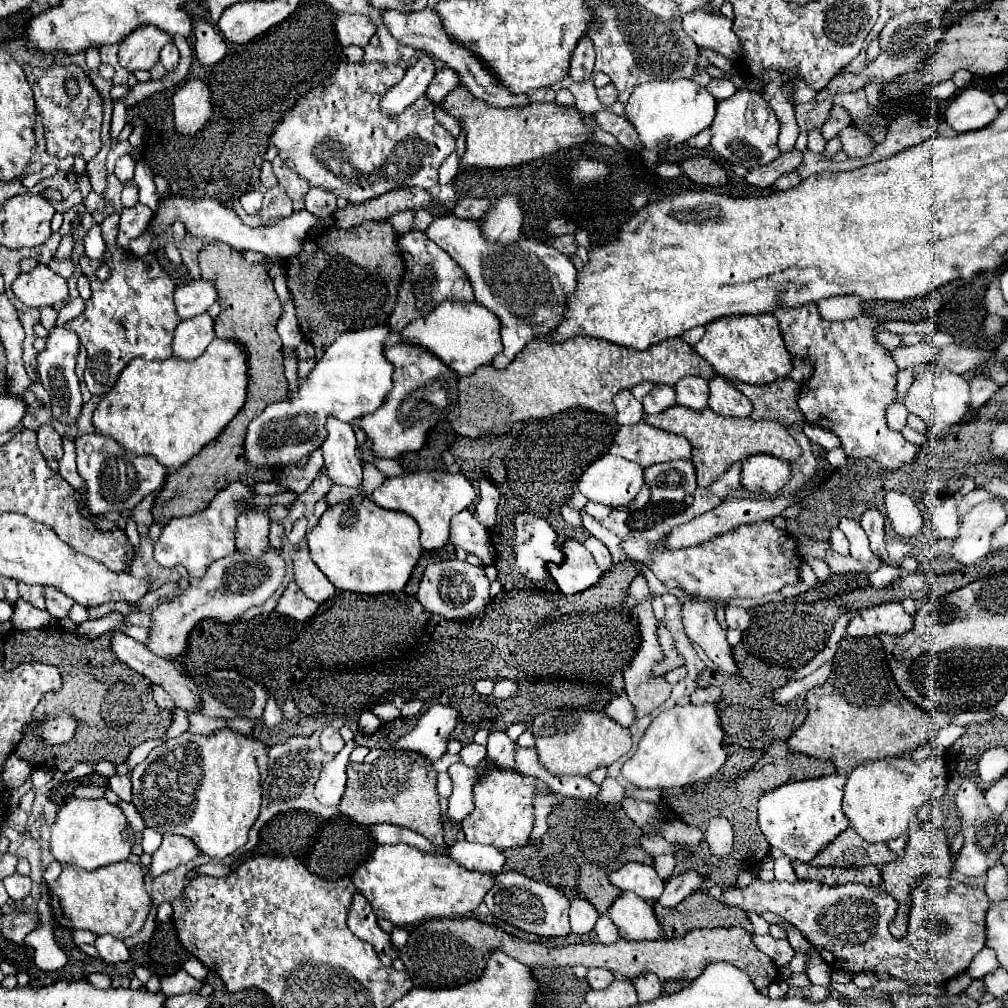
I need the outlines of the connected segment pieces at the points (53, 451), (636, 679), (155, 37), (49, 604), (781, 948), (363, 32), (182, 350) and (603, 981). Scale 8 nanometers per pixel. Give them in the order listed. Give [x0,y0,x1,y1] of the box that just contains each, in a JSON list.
[[38,425,62,459],[624,575,670,717],[118,27,172,73],[44,587,74,619],[752,935,794,967],[336,15,376,47],[172,313,214,361],[586,969,616,989]]

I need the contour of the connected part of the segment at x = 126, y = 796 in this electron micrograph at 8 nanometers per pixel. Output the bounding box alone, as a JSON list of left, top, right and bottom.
[108,775,132,801]

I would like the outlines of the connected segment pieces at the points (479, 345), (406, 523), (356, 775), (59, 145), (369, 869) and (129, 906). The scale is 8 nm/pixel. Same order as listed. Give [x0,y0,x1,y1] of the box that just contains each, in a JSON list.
[[404,301,502,375],[308,497,422,595],[338,751,446,849],[24,65,102,161],[352,843,494,925],[50,861,152,939]]

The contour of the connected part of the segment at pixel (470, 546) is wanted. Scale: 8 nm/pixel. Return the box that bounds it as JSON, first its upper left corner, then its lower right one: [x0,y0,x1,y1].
[450,511,494,565]

